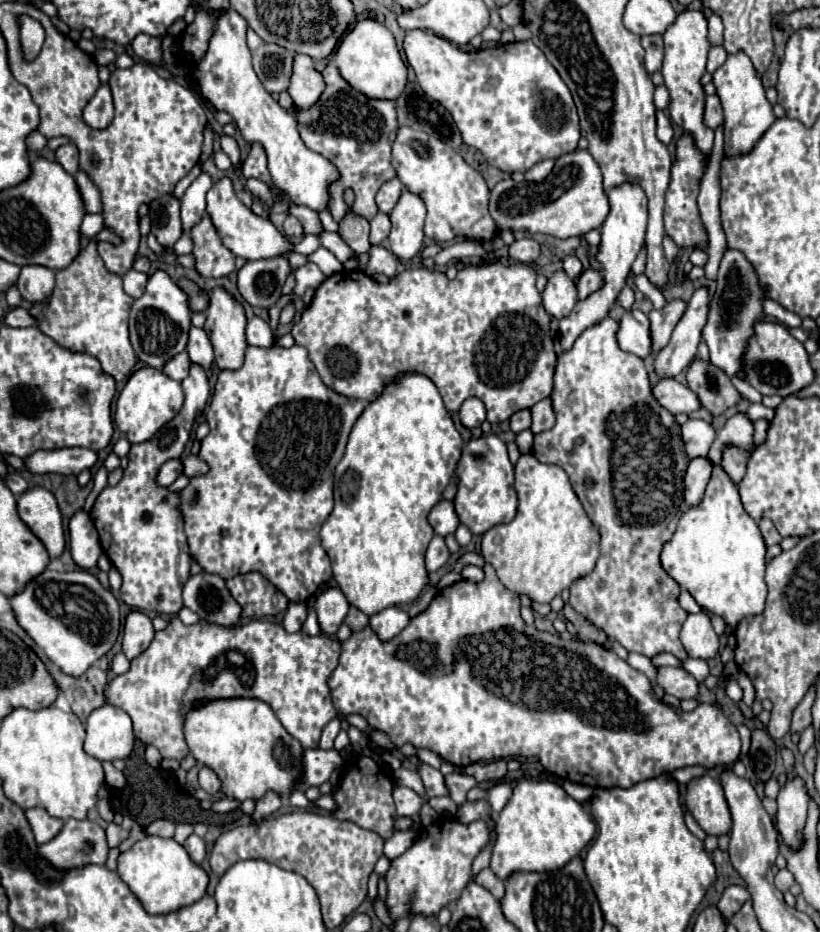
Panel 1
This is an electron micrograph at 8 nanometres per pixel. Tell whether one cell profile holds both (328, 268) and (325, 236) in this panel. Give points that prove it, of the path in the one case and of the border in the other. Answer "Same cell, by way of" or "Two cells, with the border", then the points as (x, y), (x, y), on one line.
Two cells, with the border (322, 246), (330, 250), (330, 252), (332, 252), (332, 254), (334, 254), (334, 256), (336, 256), (336, 258), (341, 263), (343, 263)

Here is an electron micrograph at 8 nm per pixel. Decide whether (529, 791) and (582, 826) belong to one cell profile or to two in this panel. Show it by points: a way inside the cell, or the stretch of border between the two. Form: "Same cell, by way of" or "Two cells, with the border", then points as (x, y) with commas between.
Same cell, by way of (559, 808)

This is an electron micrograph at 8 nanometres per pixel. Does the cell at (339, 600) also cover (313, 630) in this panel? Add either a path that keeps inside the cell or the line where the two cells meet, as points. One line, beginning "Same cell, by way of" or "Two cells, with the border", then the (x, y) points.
Two cells, with the border (316, 595), (313, 609), (316, 611), (318, 622), (320, 623), (321, 633)

